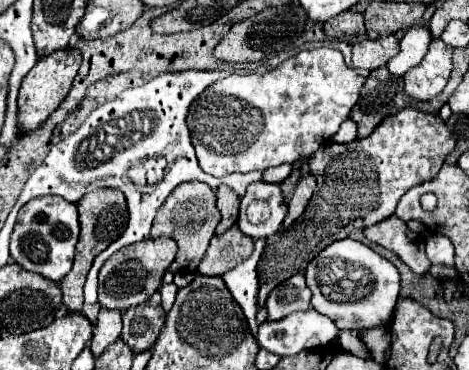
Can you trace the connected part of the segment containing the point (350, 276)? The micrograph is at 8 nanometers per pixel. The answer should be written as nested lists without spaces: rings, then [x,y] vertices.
[[[353,239],[333,241],[307,265],[305,279],[313,293],[313,309],[327,315],[339,329],[371,329],[391,323],[399,297],[399,271],[367,245]]]

